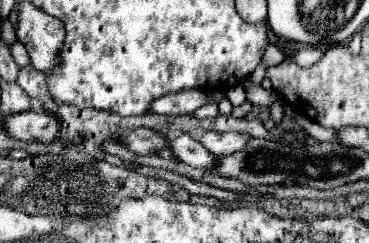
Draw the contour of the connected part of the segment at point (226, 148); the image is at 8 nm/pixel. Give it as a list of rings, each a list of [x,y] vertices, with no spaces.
[[[205,132],[199,138],[199,144],[209,150],[213,156],[229,156],[237,150],[241,150],[247,144],[249,136],[237,134],[237,132],[227,132],[227,134],[217,134],[217,132]]]

